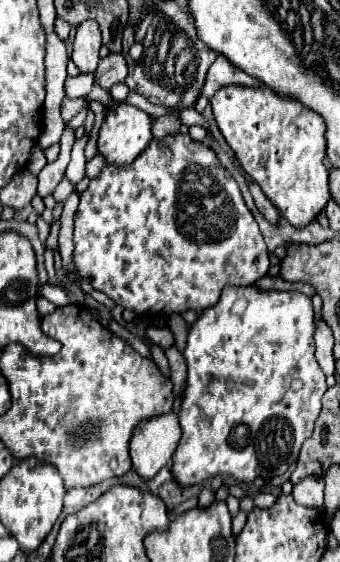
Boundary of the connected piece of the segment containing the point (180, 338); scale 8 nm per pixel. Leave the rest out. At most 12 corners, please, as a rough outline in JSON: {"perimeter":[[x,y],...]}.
{"perimeter":[[180,314],[168,318],[174,344],[182,352],[186,348],[188,324]]}

